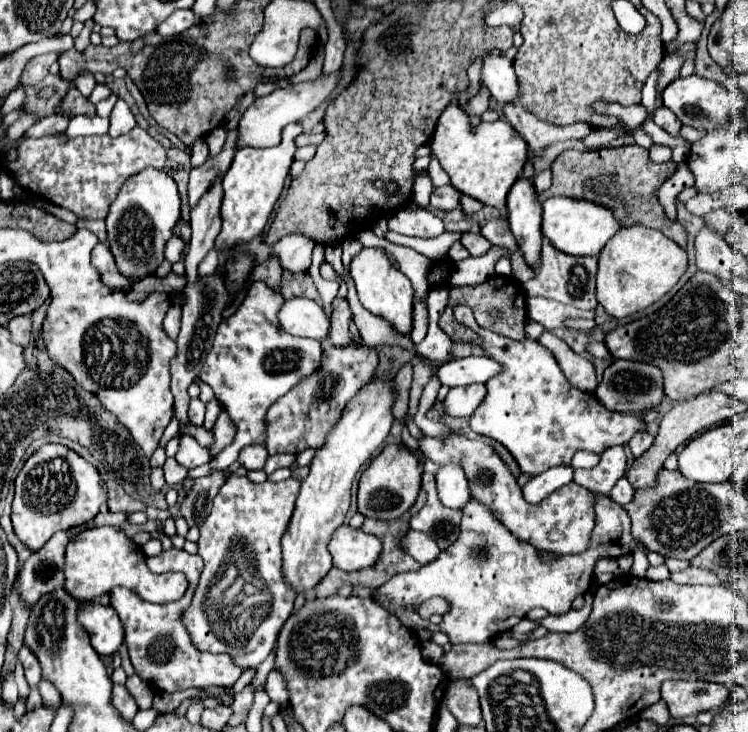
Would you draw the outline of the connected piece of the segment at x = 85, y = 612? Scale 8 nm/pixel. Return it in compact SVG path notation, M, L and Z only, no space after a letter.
M82 604L78 622L90 634L92 646L100 656L114 656L124 642L124 628L112 606Z

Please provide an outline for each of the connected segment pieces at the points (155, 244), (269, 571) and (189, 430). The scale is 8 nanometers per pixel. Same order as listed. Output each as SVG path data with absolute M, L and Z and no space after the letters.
M144 168L138 174L132 174L120 188L116 200L112 202L108 216L106 216L106 232L108 232L108 244L112 244L112 254L116 258L118 270L130 278L130 276L150 276L164 260L164 244L168 238L172 238L172 228L176 226L180 218L180 194L176 188L176 182L172 176L168 176L166 170L158 168Z
M230 476L214 498L212 512L200 526L198 554L204 560L204 572L192 598L192 604L182 612L184 626L192 636L194 646L200 652L228 654L232 662L242 670L256 668L274 650L276 636L284 626L284 620L294 610L296 590L286 584L282 574L282 548L280 538L288 528L294 512L294 502L300 490L300 482L288 478L284 482L254 484L246 476Z
M186 423L181 425L181 432L183 434L191 435L205 448L209 448L214 442L212 432L207 431L203 426Z

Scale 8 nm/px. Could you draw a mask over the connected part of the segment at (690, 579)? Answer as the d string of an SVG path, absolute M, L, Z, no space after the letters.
M686 568L686 570L680 570L680 572L670 572L670 580L676 582L676 584L722 584L712 572L708 570L700 570L700 568Z

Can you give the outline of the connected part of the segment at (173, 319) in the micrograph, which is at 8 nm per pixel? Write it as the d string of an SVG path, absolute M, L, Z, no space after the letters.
M172 304L170 310L166 312L164 330L166 330L166 334L168 334L172 340L176 340L176 332L180 330L180 306L178 306L178 304Z

